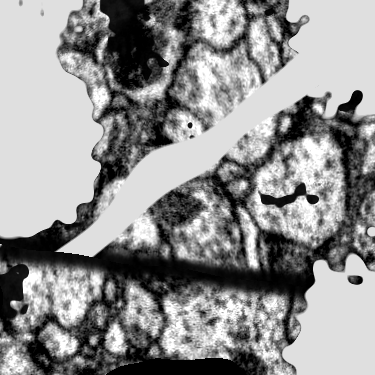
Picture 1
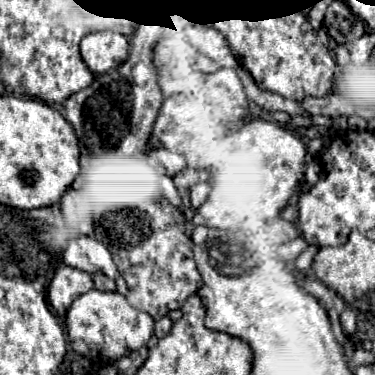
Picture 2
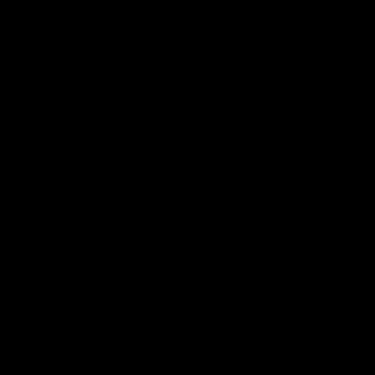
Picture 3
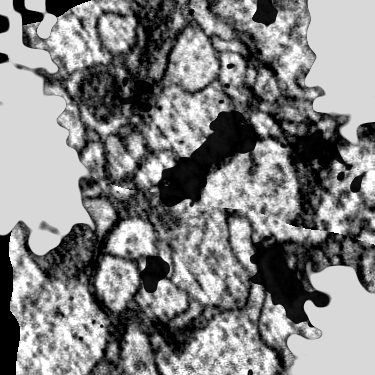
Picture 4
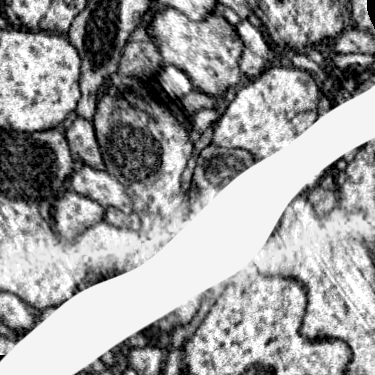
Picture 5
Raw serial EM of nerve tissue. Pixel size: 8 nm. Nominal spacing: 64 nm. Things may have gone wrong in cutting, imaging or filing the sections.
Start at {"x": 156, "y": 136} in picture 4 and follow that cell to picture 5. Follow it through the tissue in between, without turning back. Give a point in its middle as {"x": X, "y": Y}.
{"x": 207, "y": 54}

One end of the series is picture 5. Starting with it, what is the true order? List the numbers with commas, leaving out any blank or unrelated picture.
5, 2, 1, 4

